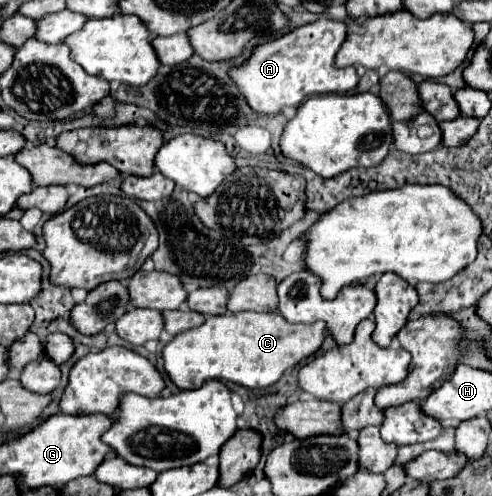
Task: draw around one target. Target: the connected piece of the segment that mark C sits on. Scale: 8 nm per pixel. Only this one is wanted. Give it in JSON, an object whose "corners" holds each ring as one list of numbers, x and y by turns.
{"corners":[[242,311,242,313,226,313,226,315,208,317,208,321,202,327,176,335,162,351,162,357,166,355,164,369,166,369,168,377,180,389,198,389,198,387,202,387,202,383,206,379,232,381,232,383,238,383,238,385,244,385,250,389,258,389,258,387,274,385,288,367,294,367,302,359,314,355,322,347,324,339,326,339,326,323,324,321,306,325,306,323,290,323,280,313]]}

